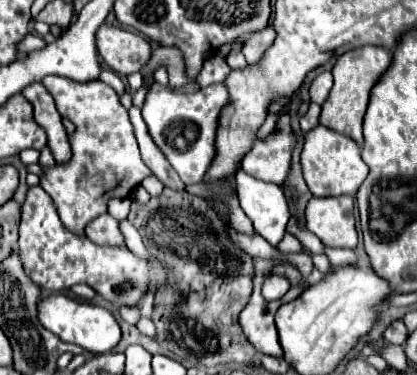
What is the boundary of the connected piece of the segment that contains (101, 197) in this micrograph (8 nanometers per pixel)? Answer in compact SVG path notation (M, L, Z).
M59 75L45 77L43 85L53 95L61 117L67 117L75 123L75 133L69 137L73 157L69 163L43 169L43 175L39 177L41 187L53 199L65 229L69 229L73 235L85 235L85 225L107 213L107 203L113 197L129 197L129 193L145 177L153 175L153 171L149 171L149 167L143 163L127 109L119 103L119 95L109 85L99 79L77 83Z

